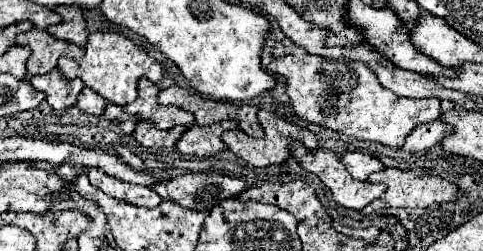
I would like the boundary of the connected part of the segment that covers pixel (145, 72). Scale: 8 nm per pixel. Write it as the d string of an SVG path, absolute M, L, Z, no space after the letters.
M91 33L85 45L83 59L59 59L57 69L65 75L65 79L79 77L85 87L91 87L95 93L115 105L127 105L135 101L137 81L141 77L149 77L153 83L161 79L161 65L121 33Z

